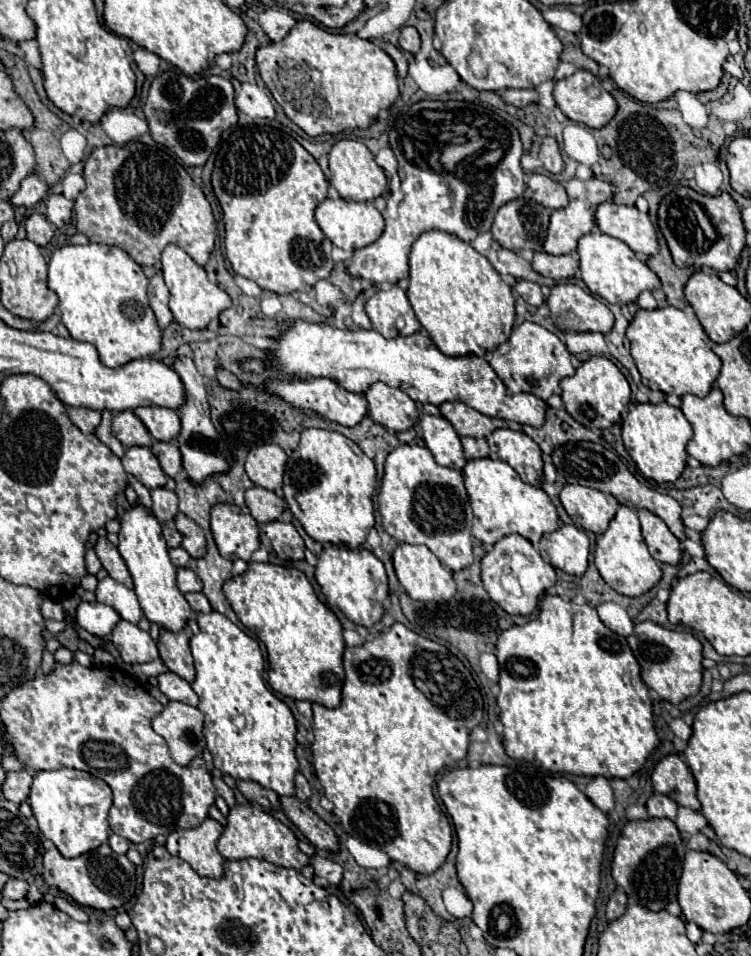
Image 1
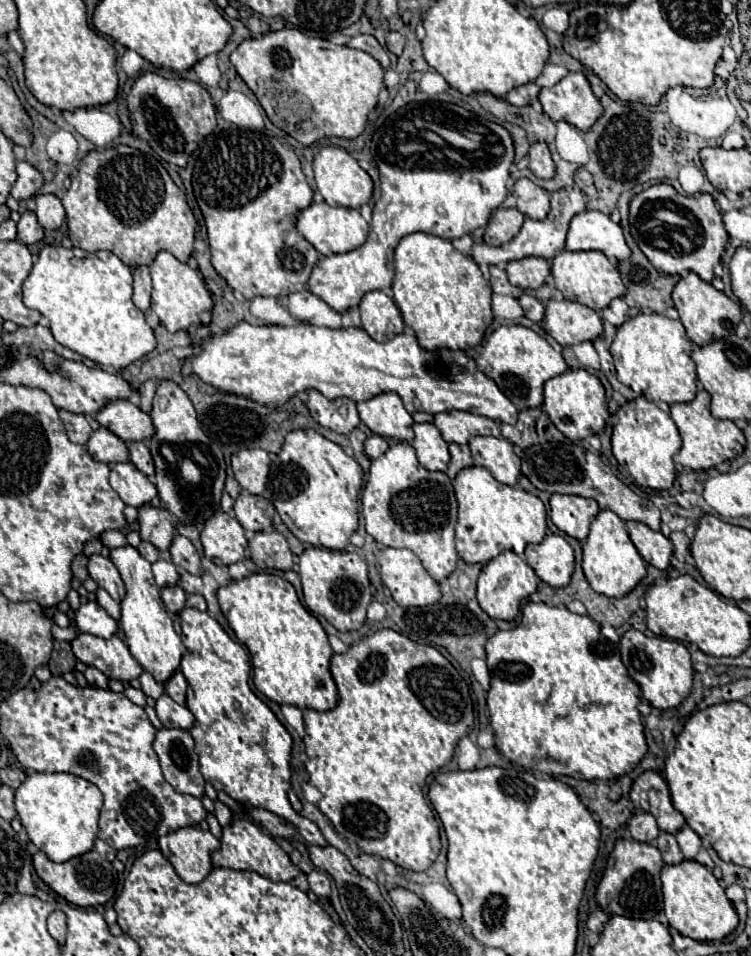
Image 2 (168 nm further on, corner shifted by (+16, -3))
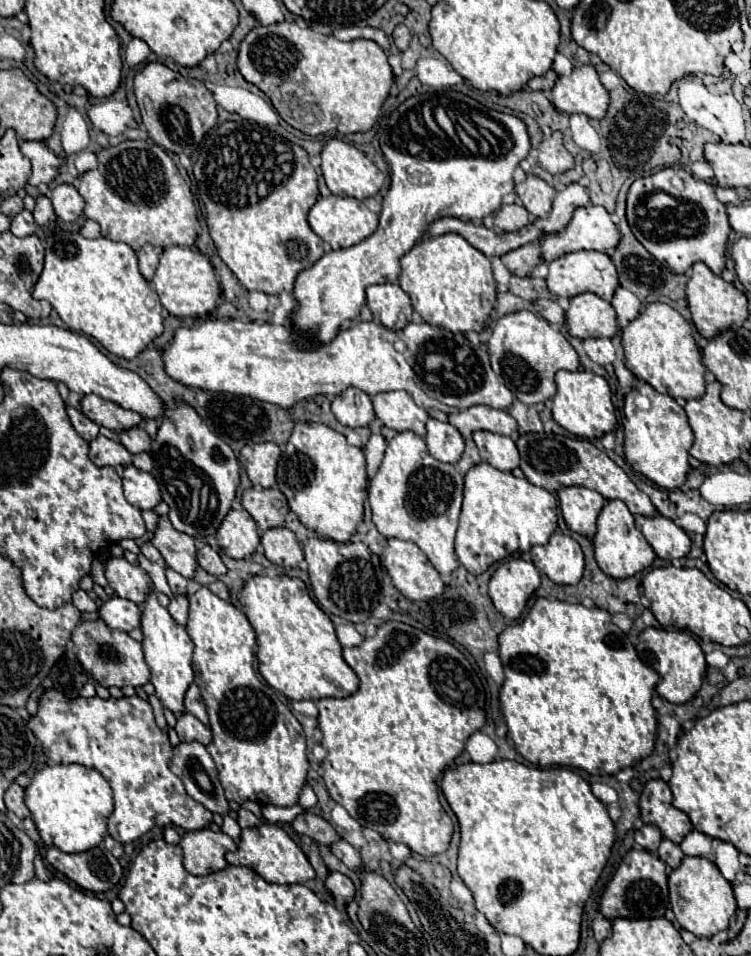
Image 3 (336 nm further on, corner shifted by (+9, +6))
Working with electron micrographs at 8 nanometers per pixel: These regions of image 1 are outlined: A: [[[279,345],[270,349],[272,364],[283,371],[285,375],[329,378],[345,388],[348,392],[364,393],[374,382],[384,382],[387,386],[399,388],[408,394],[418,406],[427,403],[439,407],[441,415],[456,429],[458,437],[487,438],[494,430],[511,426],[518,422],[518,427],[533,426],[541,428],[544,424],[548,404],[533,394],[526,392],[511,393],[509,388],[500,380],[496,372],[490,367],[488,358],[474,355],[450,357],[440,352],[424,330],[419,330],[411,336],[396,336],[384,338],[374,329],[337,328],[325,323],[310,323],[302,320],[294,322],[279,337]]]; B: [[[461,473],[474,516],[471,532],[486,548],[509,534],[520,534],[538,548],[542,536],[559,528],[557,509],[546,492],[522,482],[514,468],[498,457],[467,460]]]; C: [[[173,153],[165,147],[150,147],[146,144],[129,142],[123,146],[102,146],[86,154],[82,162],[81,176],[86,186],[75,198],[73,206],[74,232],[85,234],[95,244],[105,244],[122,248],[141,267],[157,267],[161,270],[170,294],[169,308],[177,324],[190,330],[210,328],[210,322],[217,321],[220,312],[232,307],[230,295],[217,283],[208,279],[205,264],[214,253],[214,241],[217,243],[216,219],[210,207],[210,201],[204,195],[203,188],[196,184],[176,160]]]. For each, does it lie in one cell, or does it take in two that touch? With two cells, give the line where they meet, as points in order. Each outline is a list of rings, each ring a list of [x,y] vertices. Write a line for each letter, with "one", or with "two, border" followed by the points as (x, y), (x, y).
A: two, border (439, 407), (445, 401), (463, 401), (485, 415), (500, 417), (510, 422)
B: one
C: two, border (203, 267), (181, 247), (175, 243), (168, 243), (161, 251), (159, 268)

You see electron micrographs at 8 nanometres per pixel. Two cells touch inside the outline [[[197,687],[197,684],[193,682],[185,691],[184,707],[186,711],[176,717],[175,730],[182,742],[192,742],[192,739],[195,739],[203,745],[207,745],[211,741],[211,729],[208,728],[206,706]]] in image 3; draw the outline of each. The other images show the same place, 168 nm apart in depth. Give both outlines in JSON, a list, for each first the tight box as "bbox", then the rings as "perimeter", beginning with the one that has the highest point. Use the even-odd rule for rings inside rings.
[{"bbox":[184,682,209,725],"perimeter":[[[195,682],[188,686],[187,691],[185,691],[184,707],[186,711],[191,712],[196,718],[199,718],[203,724],[209,725],[206,706],[197,687]]]},{"bbox":[175,711,211,745],"perimeter":[[[184,711],[176,719],[175,730],[182,742],[192,742],[195,739],[207,745],[211,741],[211,729],[191,712]]]}]

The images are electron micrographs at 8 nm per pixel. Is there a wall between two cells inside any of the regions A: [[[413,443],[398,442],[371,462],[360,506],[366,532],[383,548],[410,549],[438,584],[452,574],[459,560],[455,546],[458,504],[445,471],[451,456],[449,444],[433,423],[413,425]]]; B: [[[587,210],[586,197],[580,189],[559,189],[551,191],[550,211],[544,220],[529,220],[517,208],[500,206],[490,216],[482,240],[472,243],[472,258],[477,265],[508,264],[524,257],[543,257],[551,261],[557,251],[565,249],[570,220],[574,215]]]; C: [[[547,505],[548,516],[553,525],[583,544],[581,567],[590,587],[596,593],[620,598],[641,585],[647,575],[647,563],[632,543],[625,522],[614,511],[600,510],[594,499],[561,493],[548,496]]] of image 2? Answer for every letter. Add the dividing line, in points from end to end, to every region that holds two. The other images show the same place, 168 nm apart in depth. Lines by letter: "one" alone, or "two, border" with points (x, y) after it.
A: two, border (411, 444), (415, 457), (423, 466), (429, 470), (444, 472)
B: two, border (526, 219), (519, 228), (519, 231), (506, 243), (490, 245), (480, 240)
C: two, border (600, 510), (591, 520), (587, 537), (583, 543)

